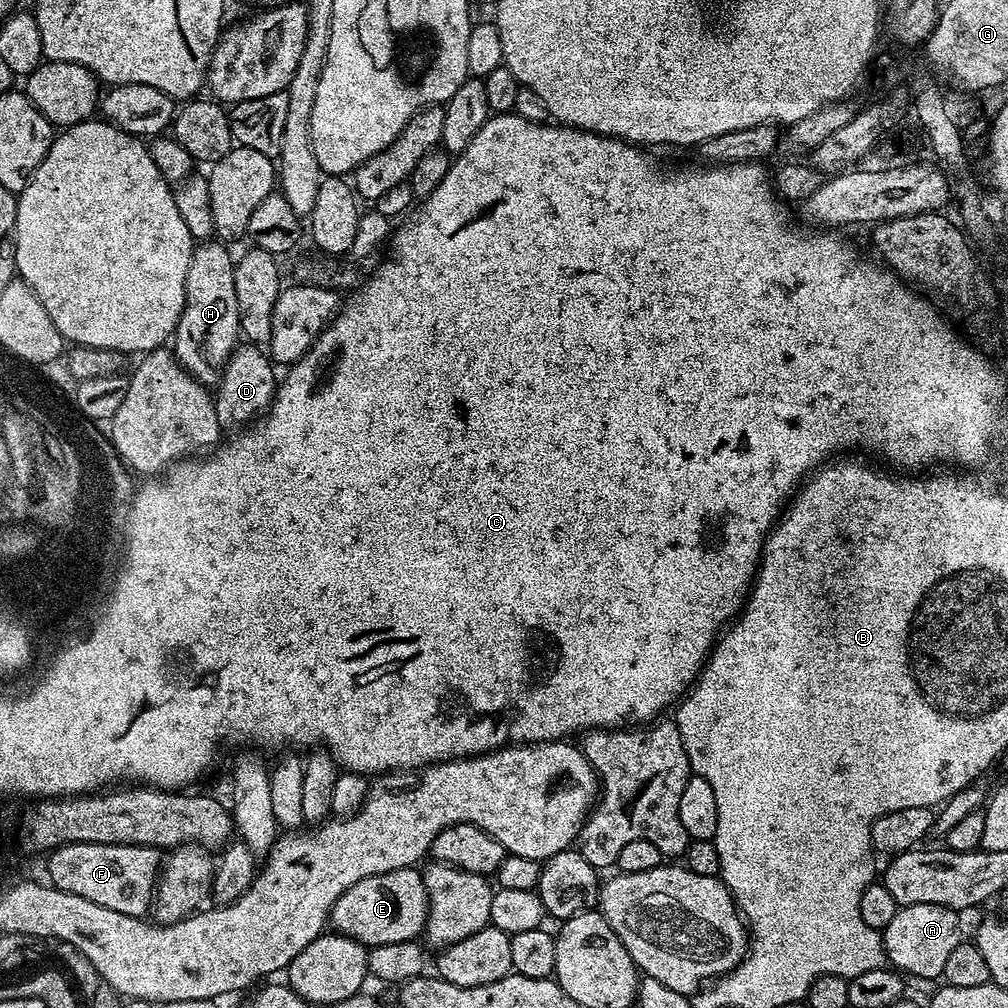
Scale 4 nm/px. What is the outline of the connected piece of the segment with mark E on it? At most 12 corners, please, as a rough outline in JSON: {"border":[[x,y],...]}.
{"border":[[415,867],[362,878],[330,924],[369,949],[416,940],[428,920]]}

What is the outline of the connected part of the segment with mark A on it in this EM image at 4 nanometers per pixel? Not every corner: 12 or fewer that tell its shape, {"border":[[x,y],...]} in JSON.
{"border":[[905,904],[882,929],[886,960],[908,978],[943,977],[961,913]]}

